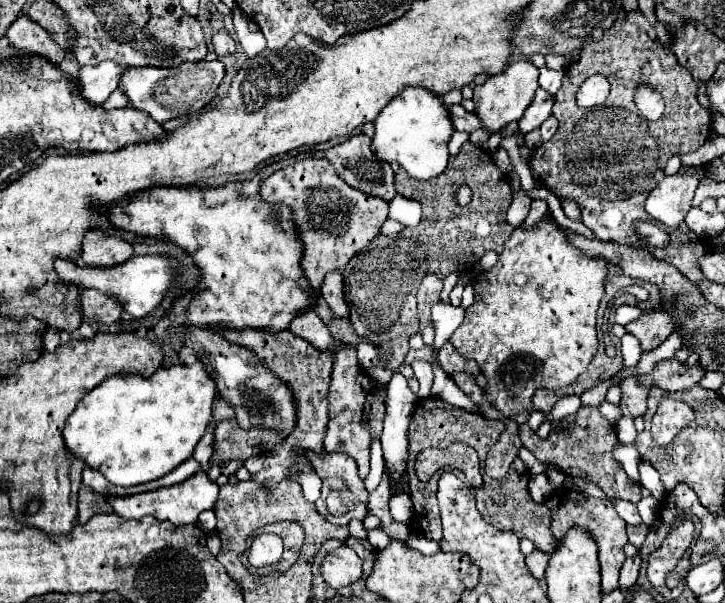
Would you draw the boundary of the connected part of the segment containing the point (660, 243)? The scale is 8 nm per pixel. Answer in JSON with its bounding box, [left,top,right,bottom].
[640,223,670,247]

